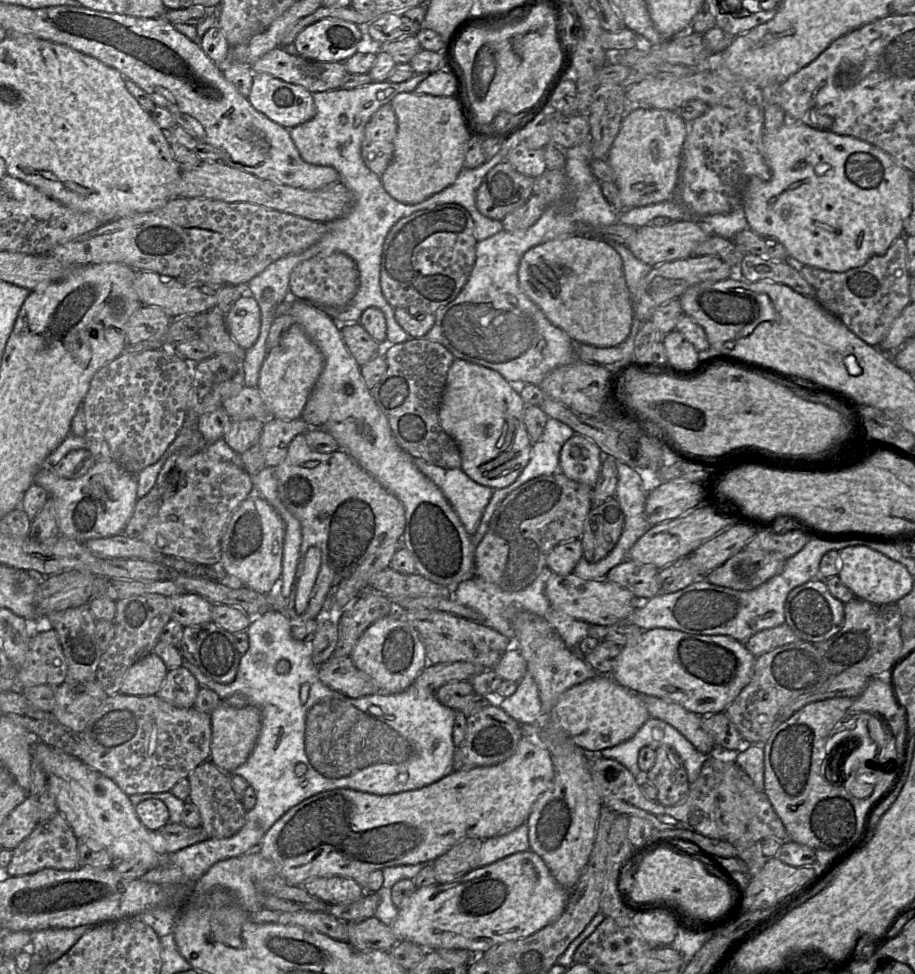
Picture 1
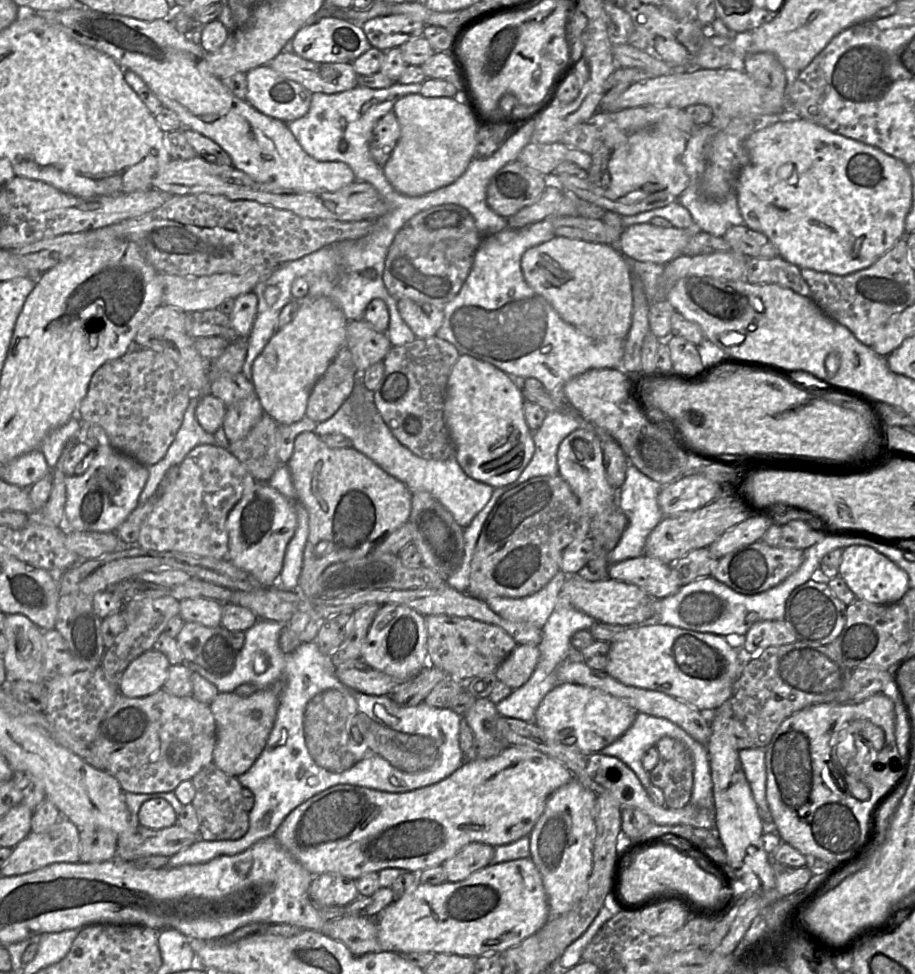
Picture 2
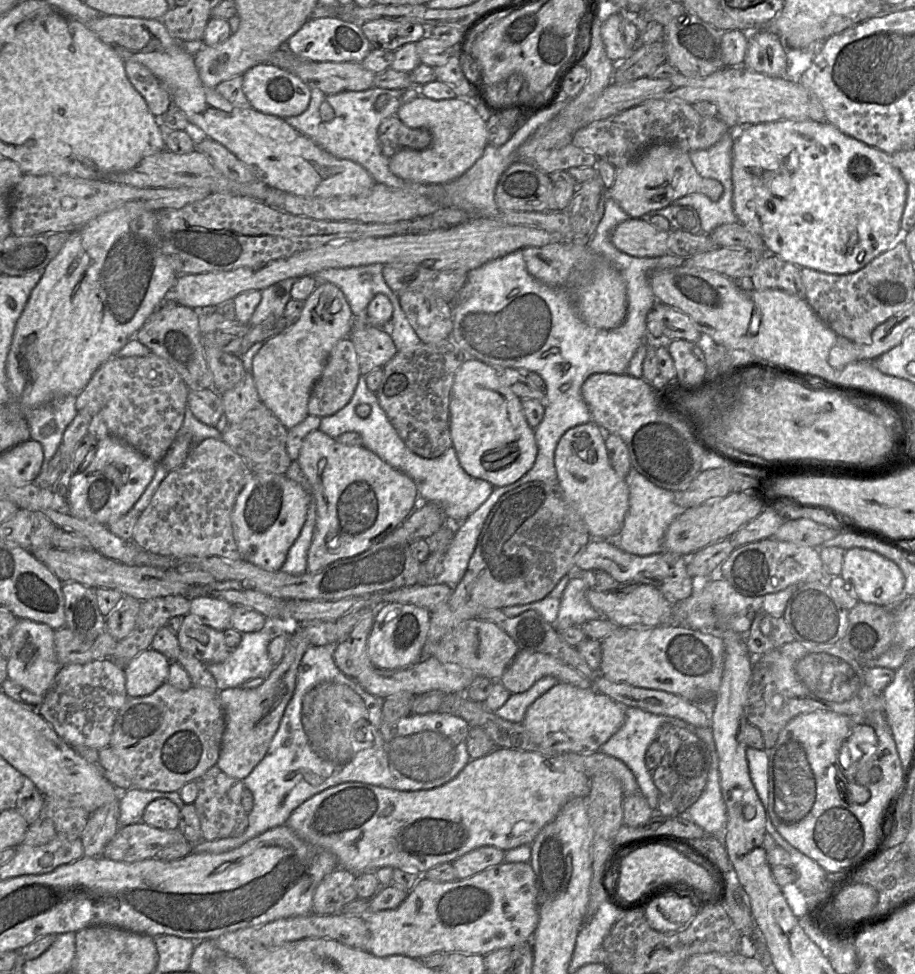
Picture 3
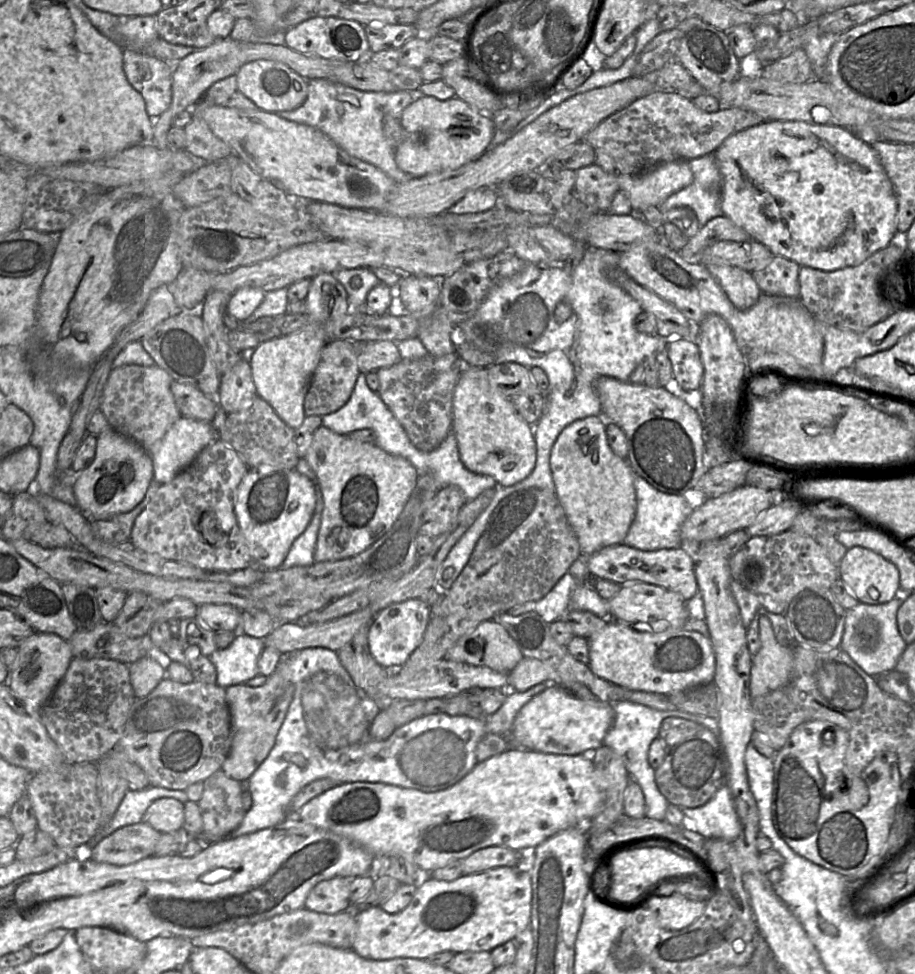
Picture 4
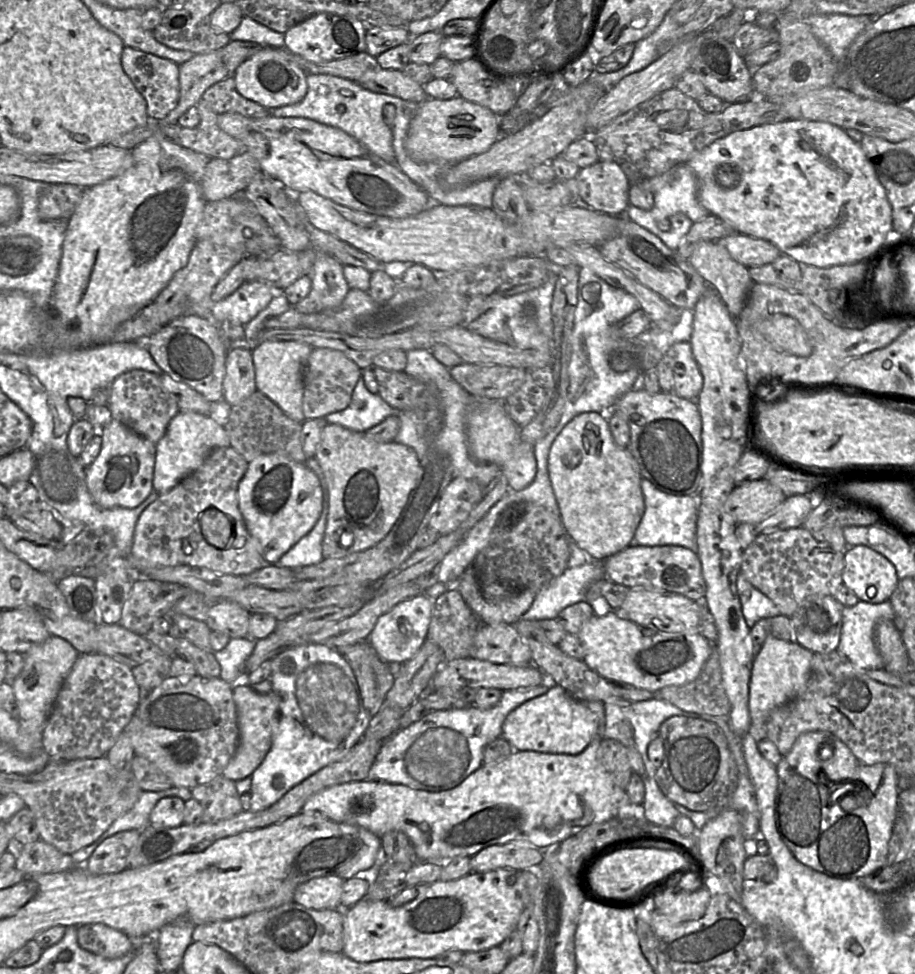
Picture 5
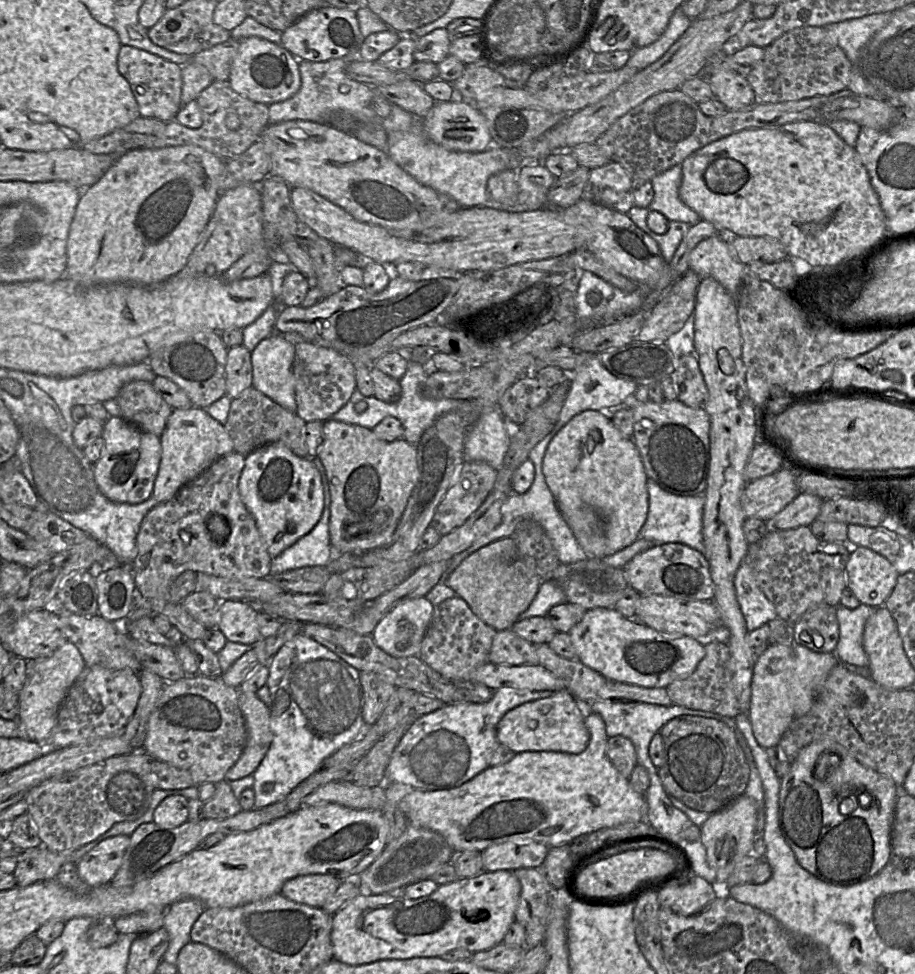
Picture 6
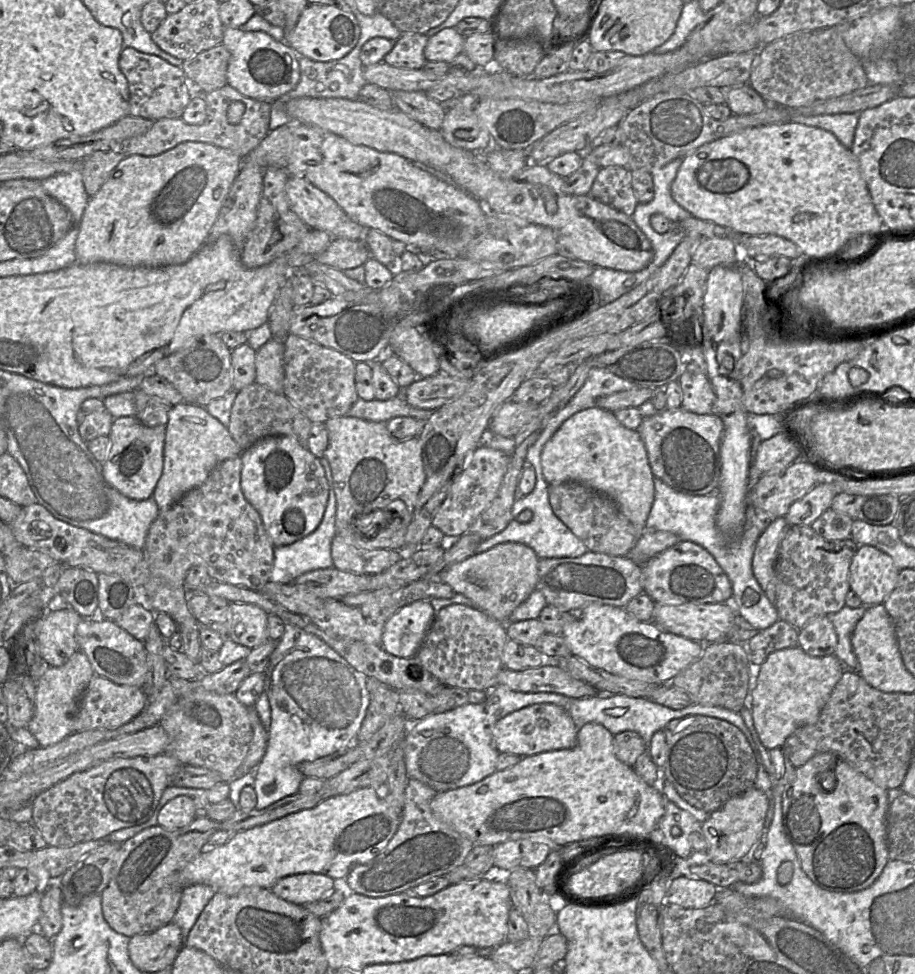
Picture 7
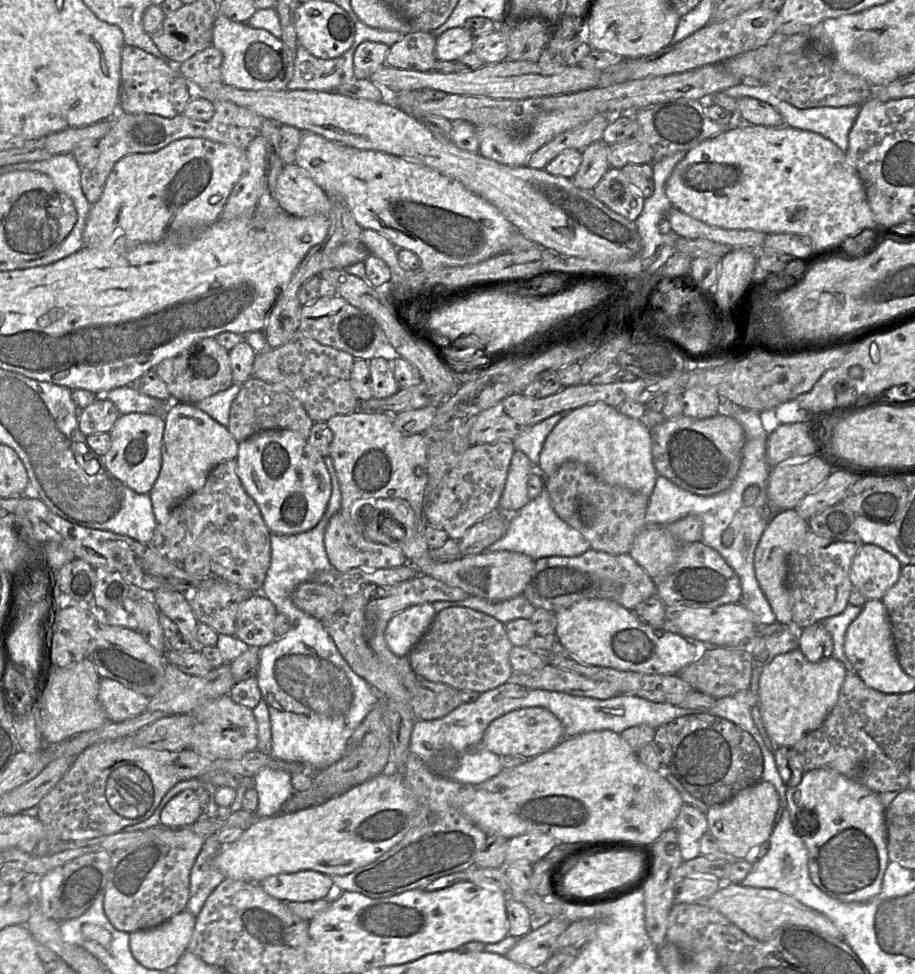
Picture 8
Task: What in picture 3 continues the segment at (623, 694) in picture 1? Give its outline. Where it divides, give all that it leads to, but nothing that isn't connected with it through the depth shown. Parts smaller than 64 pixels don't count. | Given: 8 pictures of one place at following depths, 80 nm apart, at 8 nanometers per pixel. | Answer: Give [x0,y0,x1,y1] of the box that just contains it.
[522,682,625,753]

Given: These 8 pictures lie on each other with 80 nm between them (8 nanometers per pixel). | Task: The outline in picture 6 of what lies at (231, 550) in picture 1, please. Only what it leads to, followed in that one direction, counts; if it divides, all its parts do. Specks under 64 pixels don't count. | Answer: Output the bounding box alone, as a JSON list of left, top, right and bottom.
[238,443,324,559]

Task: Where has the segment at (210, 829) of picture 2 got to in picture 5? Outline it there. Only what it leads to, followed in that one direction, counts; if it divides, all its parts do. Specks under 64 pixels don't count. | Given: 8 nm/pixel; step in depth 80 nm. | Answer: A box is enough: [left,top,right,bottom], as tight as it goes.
[200,776,243,823]

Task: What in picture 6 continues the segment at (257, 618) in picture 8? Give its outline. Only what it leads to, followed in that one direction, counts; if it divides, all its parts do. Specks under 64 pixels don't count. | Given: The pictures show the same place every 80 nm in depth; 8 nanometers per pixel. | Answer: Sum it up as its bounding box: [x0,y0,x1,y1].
[218,600,263,645]

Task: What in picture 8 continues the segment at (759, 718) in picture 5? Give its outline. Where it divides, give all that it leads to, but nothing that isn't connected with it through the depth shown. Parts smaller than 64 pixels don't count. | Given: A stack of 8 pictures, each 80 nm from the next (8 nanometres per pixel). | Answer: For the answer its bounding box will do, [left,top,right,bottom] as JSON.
[758,649,846,748]

